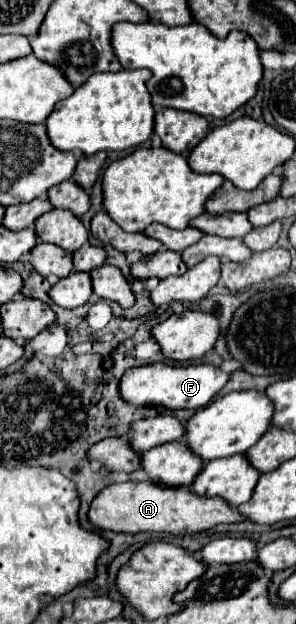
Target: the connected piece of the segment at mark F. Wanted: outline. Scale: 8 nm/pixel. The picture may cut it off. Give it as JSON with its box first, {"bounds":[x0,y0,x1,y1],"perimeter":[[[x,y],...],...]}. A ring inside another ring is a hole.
{"bounds":[121,363,229,411],"perimeter":[[[151,363],[145,367],[127,369],[121,379],[123,399],[133,405],[149,405],[149,407],[167,407],[171,411],[177,409],[201,409],[205,407],[213,395],[217,395],[225,383],[229,381],[229,373],[221,371],[215,365],[187,365],[187,367],[171,367],[165,363]]]}

